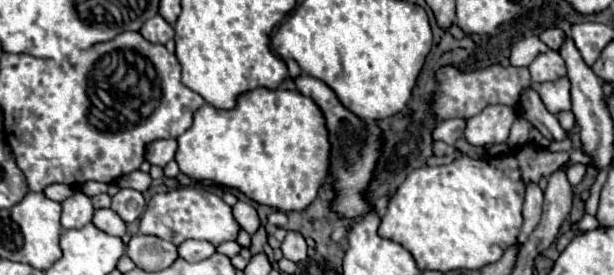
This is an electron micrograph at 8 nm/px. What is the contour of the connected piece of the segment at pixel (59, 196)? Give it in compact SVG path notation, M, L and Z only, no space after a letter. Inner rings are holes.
M52 184L48 186L44 193L45 195L56 202L62 203L65 199L72 195L72 193L80 191L80 187L73 188L65 184Z

